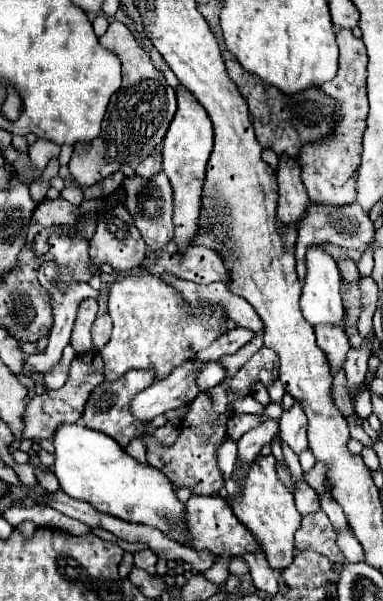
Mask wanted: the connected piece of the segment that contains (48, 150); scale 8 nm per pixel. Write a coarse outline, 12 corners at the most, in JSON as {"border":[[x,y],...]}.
{"border":[[38,138],[29,146],[29,156],[37,168],[59,156],[61,146]]}

